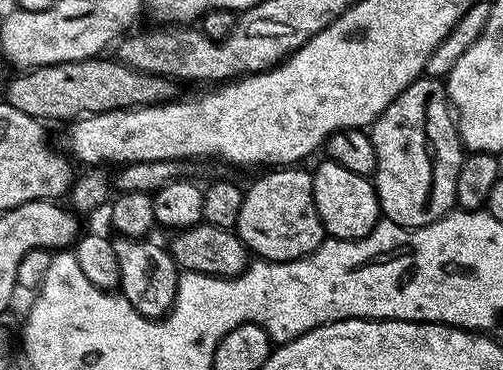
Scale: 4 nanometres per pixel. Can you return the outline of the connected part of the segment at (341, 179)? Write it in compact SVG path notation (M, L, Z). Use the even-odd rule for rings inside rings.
M324 159L313 168L313 202L323 223L324 233L337 240L360 240L374 230L381 219L375 185L368 177L353 174L345 166Z

